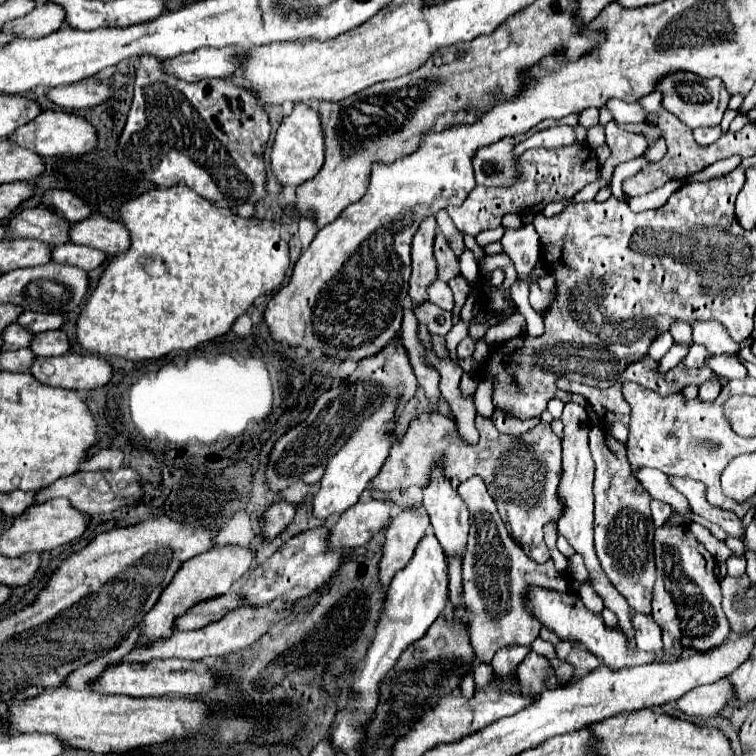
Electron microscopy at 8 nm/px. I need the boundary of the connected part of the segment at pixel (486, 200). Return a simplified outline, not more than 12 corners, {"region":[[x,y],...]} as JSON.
{"region":[[581,146],[533,148],[511,186],[475,186],[447,212],[467,234],[499,228],[599,178]]}

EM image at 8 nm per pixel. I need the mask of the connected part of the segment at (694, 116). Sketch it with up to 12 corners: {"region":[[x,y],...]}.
{"region":[[681,70],[657,82],[661,106],[689,128],[719,124],[719,78]]}

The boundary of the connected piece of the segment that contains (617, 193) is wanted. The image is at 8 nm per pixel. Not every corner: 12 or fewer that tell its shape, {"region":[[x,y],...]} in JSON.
{"region":[[641,156],[614,169],[611,191],[627,201],[621,182],[643,169],[649,161]]}

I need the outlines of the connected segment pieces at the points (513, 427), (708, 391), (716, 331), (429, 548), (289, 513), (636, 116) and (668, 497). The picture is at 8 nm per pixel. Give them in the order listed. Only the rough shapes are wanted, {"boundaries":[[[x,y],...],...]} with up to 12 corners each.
{"boundaries":[[[495,410],[491,420],[503,434],[529,432],[539,418],[525,422],[505,418],[501,410]],[[708,380],[700,386],[698,398],[713,401],[721,388],[719,380]],[[693,322],[693,342],[711,354],[739,352],[733,342],[717,322]],[[433,534],[395,574],[353,700],[335,716],[335,750],[359,752],[379,682],[449,598]],[[285,498],[261,514],[261,536],[269,542],[293,522],[297,504]],[[611,98],[609,108],[615,122],[637,124],[647,120],[639,104]],[[637,468],[635,478],[653,498],[693,522],[687,500],[655,468]]]}

